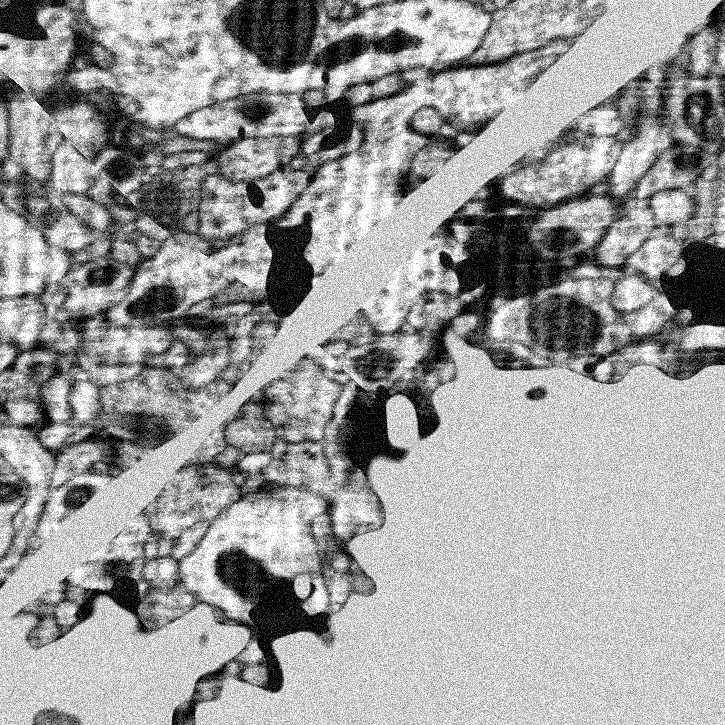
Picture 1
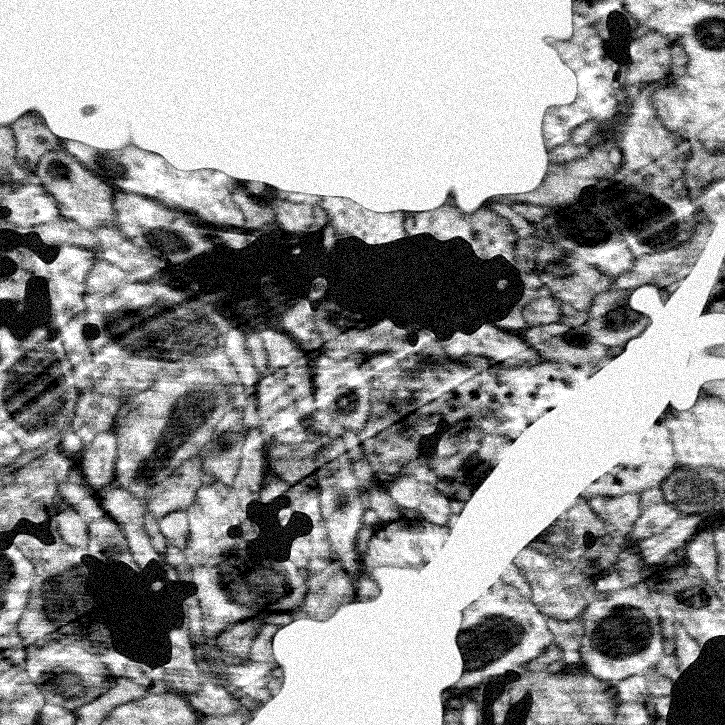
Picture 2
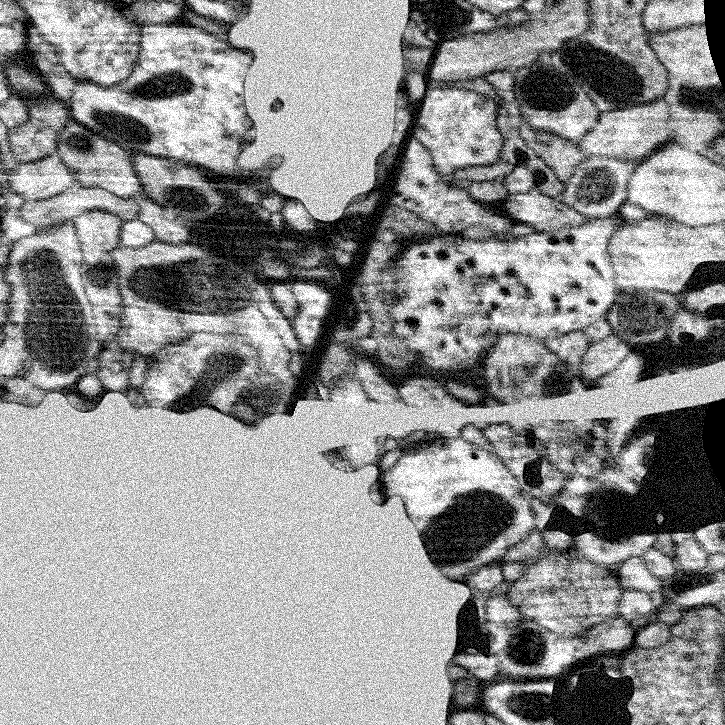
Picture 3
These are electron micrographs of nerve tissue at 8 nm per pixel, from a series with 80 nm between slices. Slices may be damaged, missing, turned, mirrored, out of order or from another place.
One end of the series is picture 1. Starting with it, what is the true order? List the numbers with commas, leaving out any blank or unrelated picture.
1, 2, 3

